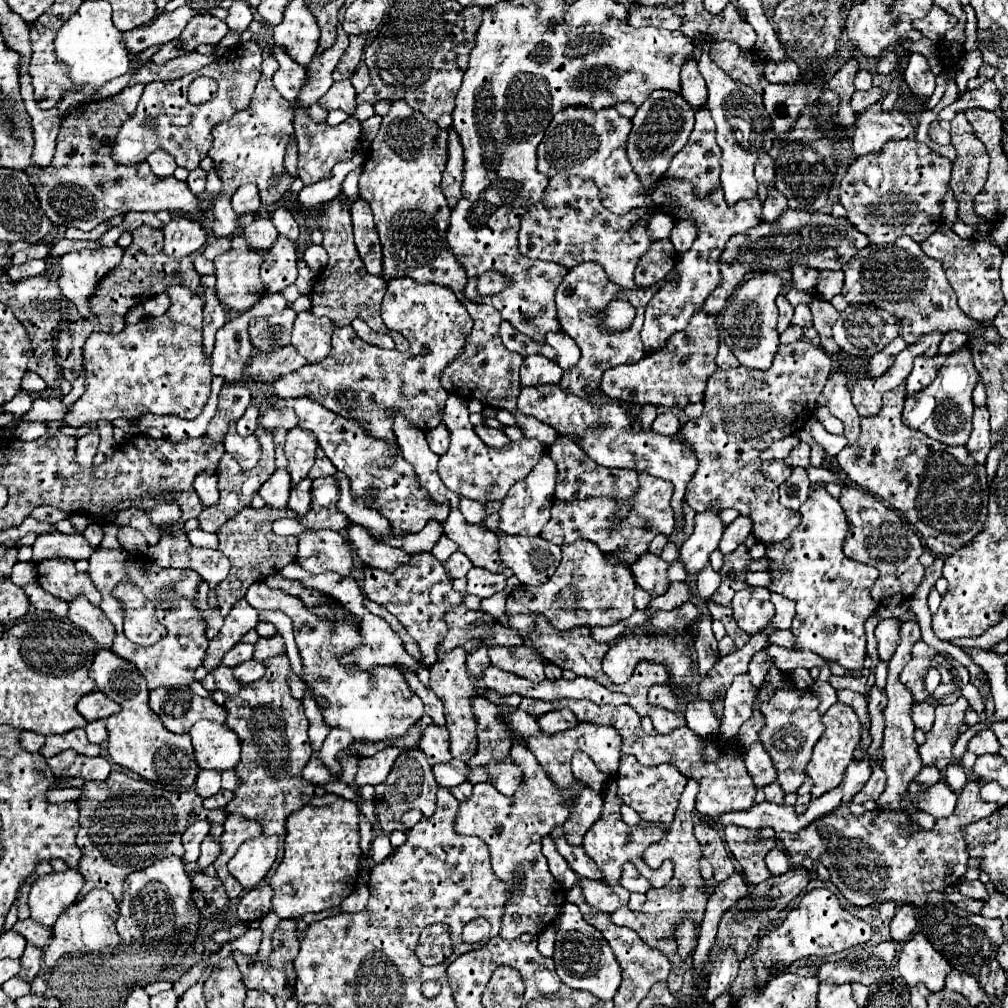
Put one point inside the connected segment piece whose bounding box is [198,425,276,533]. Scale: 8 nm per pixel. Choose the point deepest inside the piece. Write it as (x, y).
(237, 487)

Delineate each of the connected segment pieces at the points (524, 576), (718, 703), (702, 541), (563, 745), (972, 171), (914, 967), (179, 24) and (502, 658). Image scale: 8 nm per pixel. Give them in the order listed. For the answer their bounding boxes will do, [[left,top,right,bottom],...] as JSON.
[[500,535,562,585],[698,625,774,719],[680,509,724,575],[508,711,620,789],[950,111,988,201],[898,935,952,993],[122,5,196,55],[490,645,544,683]]

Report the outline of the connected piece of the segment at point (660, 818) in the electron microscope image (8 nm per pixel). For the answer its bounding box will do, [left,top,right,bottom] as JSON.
[618,757,688,823]

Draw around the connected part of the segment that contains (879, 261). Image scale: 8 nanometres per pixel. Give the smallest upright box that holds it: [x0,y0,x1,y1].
[842,237,1000,345]

